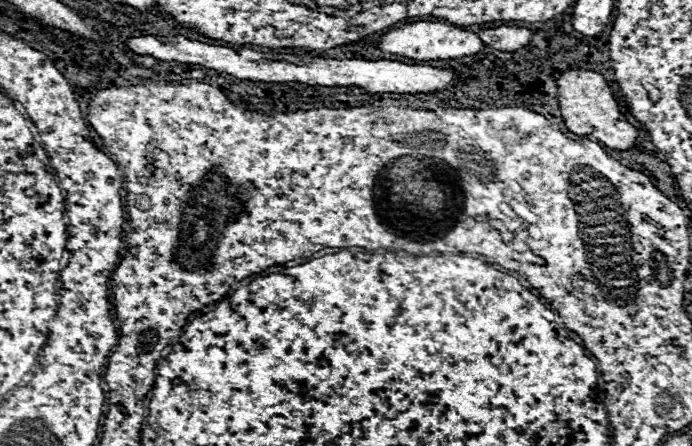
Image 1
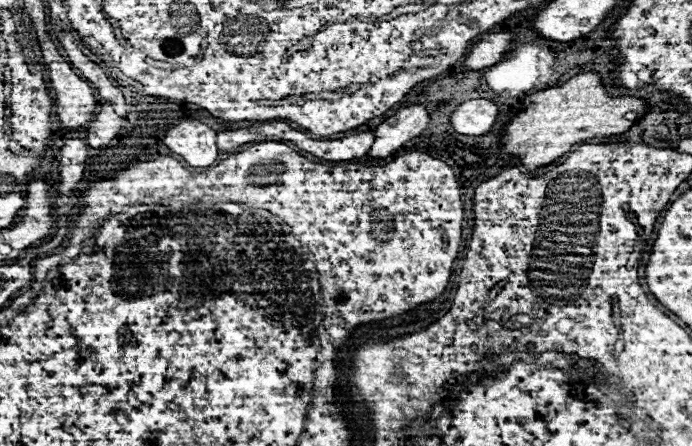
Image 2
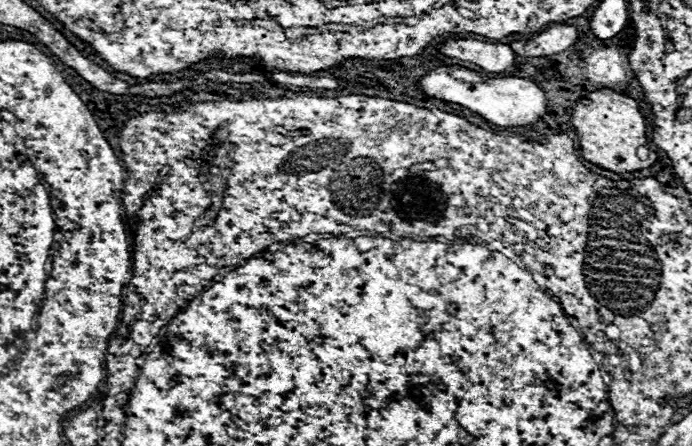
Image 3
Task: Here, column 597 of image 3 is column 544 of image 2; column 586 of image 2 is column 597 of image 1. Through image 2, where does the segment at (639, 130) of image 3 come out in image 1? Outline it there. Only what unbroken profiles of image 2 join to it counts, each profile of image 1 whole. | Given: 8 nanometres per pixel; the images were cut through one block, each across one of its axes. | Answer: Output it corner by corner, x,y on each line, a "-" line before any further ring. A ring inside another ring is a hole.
564,70
560,72
558,80
558,100
560,112
564,118
566,128
578,136
594,136
600,144
614,148
614,150
628,150
634,146
638,130
620,114
618,104
606,84
604,76
594,70

